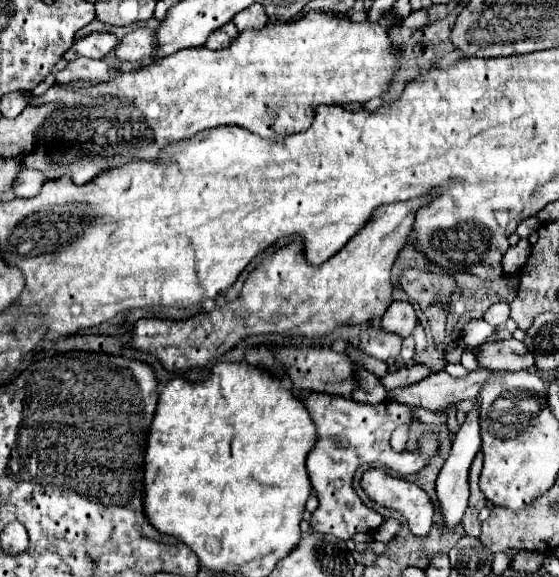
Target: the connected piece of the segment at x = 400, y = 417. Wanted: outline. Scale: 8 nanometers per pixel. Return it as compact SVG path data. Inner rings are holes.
M316 393L304 399L304 403L318 427L318 441L308 453L306 461L312 487L316 489L320 501L320 507L312 513L310 519L312 529L324 535L336 535L344 541L352 539L360 531L374 532L386 519L360 501L352 489L352 477L360 465L374 461L380 461L386 467L394 467L394 471L402 477L418 473L426 465L426 459L418 459L416 453L396 453L390 447L390 435L398 425L416 423L416 419L412 419L412 407L396 401L384 401L380 405L356 405L356 401L348 401L344 397L328 397Z

